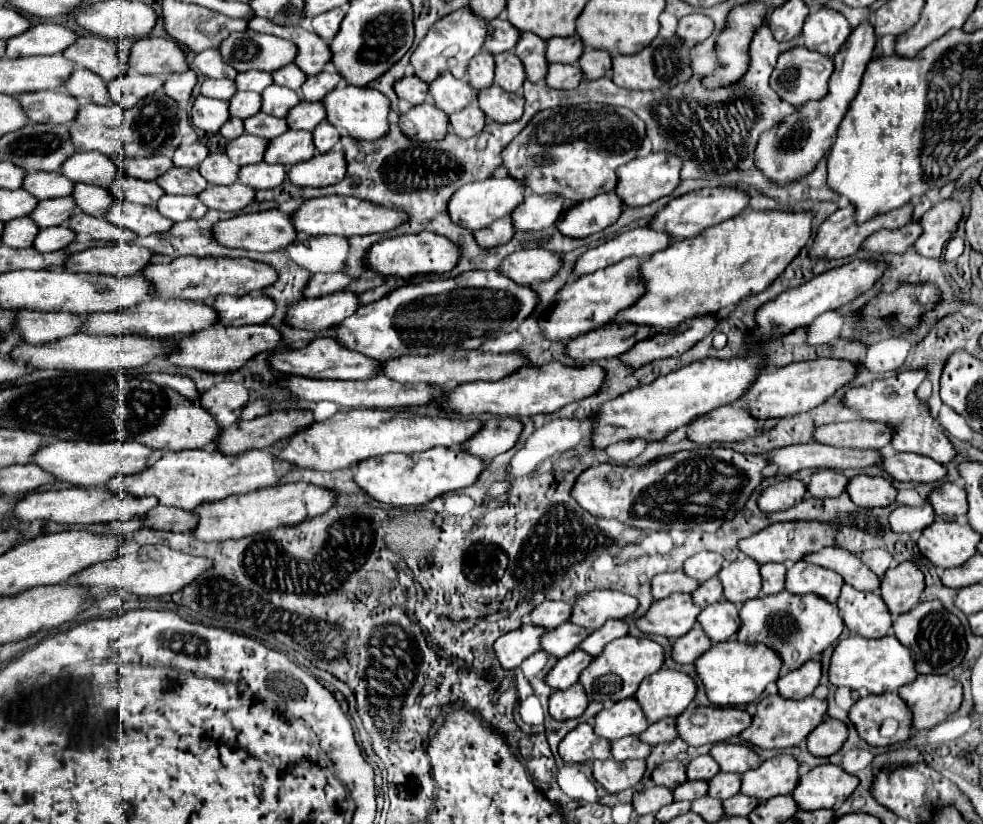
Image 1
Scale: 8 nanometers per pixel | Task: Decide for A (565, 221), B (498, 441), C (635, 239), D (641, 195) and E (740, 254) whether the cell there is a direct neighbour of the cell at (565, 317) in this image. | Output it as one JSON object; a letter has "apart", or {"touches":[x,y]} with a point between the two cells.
{"A":"apart","B":"apart","C":{"touches":[610,265]},"D":"apart","E":{"touches":[641,296]}}

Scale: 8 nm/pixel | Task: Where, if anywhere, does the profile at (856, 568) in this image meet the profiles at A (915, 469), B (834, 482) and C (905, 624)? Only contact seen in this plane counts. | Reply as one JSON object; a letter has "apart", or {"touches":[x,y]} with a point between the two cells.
{"A":"apart","B":"apart","C":"apart"}

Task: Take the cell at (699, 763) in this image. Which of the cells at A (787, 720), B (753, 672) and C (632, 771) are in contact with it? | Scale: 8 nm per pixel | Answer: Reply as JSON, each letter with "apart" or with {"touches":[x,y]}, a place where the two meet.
{"A":"apart","B":"apart","C":"apart"}

